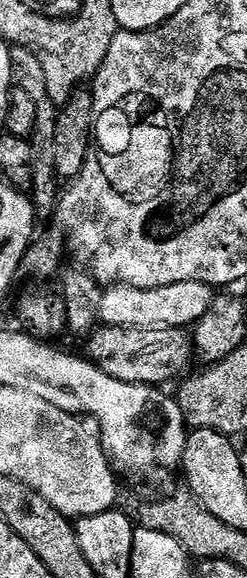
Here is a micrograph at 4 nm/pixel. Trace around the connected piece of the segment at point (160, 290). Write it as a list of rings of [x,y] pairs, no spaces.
[[[181,281],[177,285],[165,285],[153,289],[124,287],[111,285],[103,292],[100,320],[109,327],[164,327],[190,328],[198,323],[205,313],[209,313],[209,305],[215,300],[216,292],[204,283],[197,281]]]

